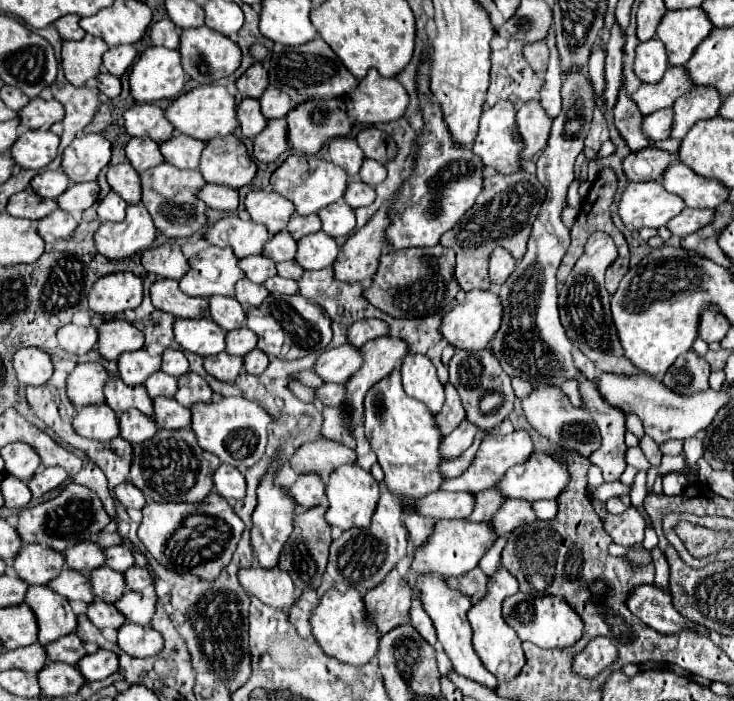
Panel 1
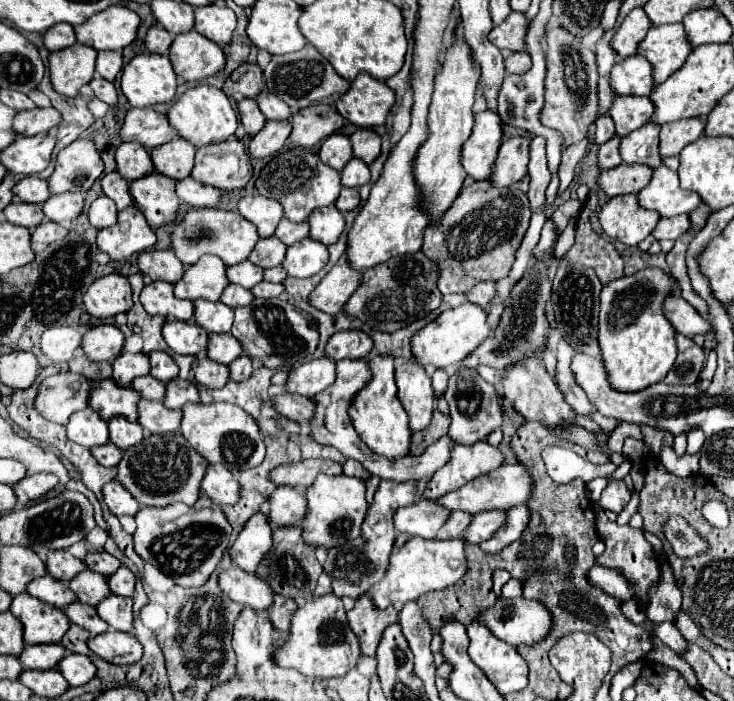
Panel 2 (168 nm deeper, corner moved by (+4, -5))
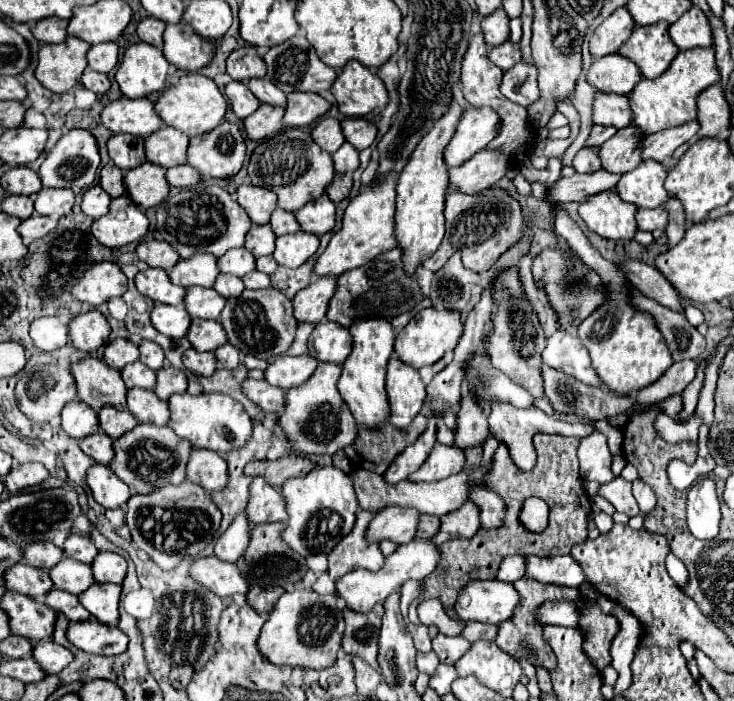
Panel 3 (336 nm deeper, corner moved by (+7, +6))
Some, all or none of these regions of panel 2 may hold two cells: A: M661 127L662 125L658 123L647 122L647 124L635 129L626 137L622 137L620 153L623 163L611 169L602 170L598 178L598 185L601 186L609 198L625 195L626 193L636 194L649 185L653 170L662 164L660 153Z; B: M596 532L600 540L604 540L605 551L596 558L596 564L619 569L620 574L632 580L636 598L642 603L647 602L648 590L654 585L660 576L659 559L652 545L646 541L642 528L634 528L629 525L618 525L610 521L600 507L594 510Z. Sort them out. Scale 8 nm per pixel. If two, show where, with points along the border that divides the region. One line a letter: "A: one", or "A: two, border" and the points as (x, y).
A: two, border (623, 163), (643, 163), (653, 169)
B: one

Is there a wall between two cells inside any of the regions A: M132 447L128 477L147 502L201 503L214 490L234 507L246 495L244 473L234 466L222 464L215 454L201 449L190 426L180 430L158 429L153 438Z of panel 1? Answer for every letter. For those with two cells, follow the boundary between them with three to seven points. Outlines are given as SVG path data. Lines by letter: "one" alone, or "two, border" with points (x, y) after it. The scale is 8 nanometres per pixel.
A: two, border (221, 464), (211, 474), (213, 489)

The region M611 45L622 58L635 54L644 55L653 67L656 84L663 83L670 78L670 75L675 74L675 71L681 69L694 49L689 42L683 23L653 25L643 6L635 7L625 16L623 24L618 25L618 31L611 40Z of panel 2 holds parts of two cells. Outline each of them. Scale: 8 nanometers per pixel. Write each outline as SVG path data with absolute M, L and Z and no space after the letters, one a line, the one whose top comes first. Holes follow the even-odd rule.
M643 6L635 7L625 16L623 24L618 25L618 31L611 40L615 52L622 58L637 54L639 43L643 41L651 26L653 23Z
M668 23L651 26L639 43L637 54L649 60L655 83L660 84L681 69L692 49L683 23Z

